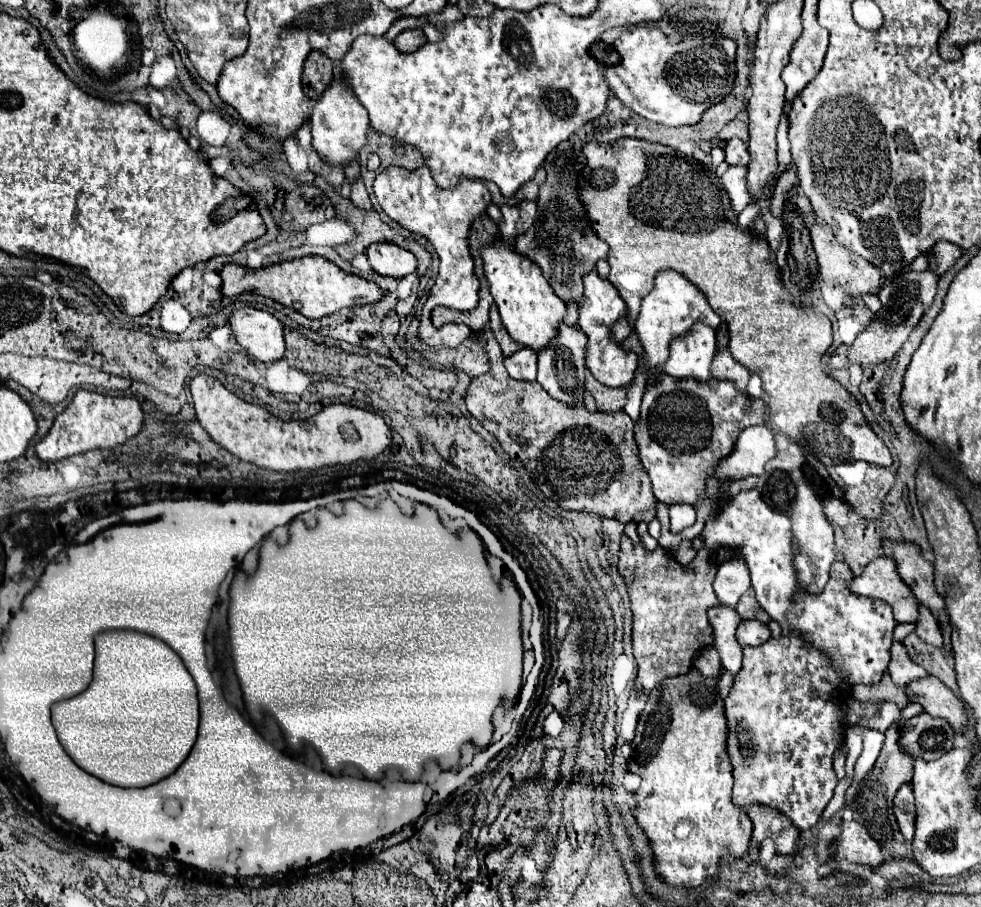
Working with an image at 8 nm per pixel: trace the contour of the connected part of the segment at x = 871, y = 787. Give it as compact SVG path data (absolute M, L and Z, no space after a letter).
M894 722L886 730L886 742L882 746L882 752L880 752L874 768L858 784L858 792L856 792L856 798L852 802L854 820L862 822L872 832L872 836L876 836L876 840L880 840L886 860L910 856L910 852L906 848L906 840L904 840L904 836L900 836L900 830L898 830L898 824L896 824L896 816L894 816L894 810L892 810L892 800L896 796L896 790L902 784L912 780L914 758L908 752L904 752L904 748L898 744L898 740L900 740L900 724Z

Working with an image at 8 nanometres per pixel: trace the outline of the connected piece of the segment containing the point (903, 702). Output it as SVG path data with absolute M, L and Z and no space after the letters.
M888 672L882 676L880 684L876 684L876 686L854 686L854 688L852 688L852 696L854 696L856 700L882 698L882 700L886 700L886 702L894 702L900 710L910 704L910 700L908 700L904 688L898 688L898 686L892 682L892 678L890 678Z

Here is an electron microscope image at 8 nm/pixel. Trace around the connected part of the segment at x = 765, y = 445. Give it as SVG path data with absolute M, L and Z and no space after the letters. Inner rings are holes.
M764 424L740 432L730 456L720 460L718 480L740 480L746 476L764 476L766 462L776 456L772 430Z

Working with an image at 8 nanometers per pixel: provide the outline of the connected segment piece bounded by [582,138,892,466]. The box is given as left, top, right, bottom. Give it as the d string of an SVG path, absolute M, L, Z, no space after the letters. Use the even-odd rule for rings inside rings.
M618 138L612 144L598 144L592 140L584 146L584 154L588 158L586 172L592 170L592 192L582 192L582 198L596 234L608 242L610 273L607 278L626 302L630 322L638 316L642 296L652 290L656 272L664 268L684 272L684 276L708 296L714 312L728 324L732 340L728 348L732 356L750 372L760 374L764 382L762 388L772 398L768 404L768 414L772 418L768 426L772 430L784 432L826 466L856 460L890 466L890 450L870 428L870 422L860 410L860 402L822 368L824 354L832 344L832 322L824 314L808 310L804 304L794 304L790 290L782 282L780 268L772 260L768 242L754 232L750 234L750 228L738 228L738 214L732 210L720 178L702 162L690 160L670 146L638 138ZM658 216L678 220L672 220L672 224L658 224Z

